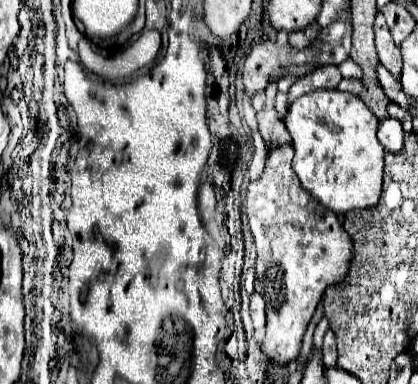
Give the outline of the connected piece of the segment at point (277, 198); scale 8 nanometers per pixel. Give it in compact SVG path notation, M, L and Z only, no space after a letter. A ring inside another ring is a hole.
M281 145L275 149L269 149L267 163L263 169L261 179L245 185L245 211L249 219L249 227L255 239L257 249L257 263L255 263L255 291L263 291L263 299L267 303L267 333L263 339L263 351L265 355L277 363L285 365L293 359L297 359L301 351L303 333L315 313L315 307L325 295L325 289L331 285L341 283L347 273L349 265L353 261L353 241L339 223L337 215L323 207L319 201L315 201L299 183L291 169L293 159L293 147Z

